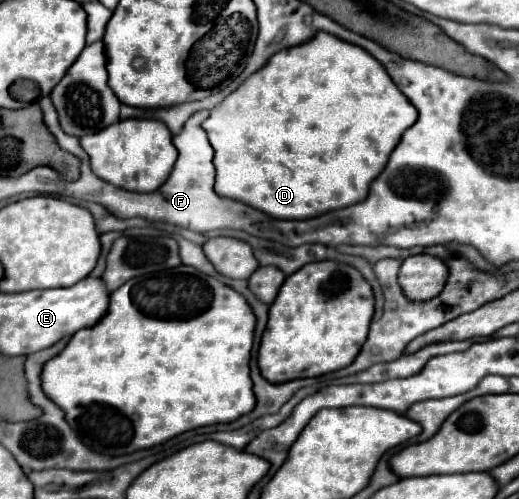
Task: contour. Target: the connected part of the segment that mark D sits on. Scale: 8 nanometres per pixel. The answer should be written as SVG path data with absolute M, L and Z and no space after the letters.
M321 31L305 45L275 53L267 65L227 95L203 123L215 149L215 193L253 205L269 217L289 221L355 205L367 197L371 181L381 175L401 135L415 121L417 109L395 87L377 59L365 49Z

